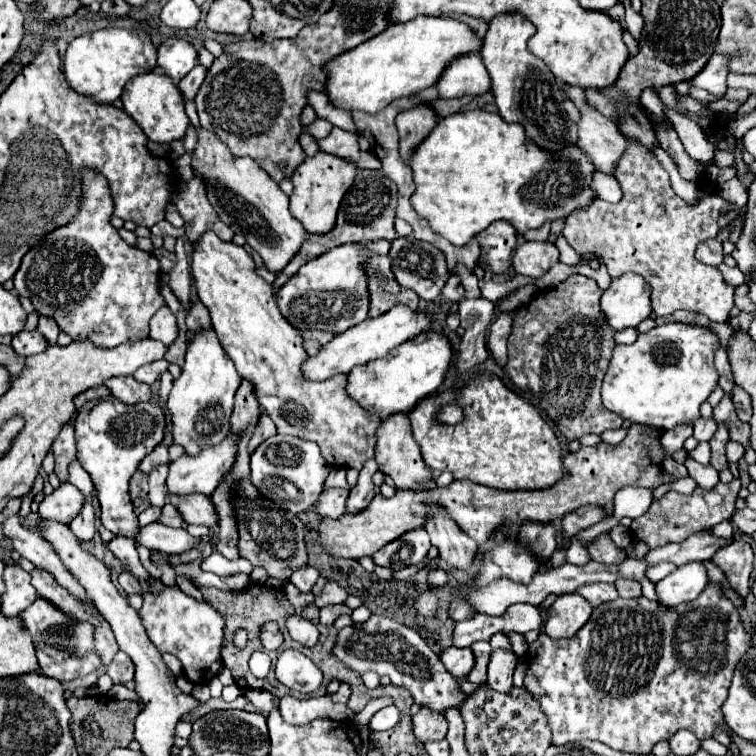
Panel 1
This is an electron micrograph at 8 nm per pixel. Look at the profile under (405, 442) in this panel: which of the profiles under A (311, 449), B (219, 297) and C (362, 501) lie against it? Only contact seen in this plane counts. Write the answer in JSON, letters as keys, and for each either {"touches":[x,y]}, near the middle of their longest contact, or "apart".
{"A":"apart","B":{"touches":[376,437]},"C":{"touches":[376,463]}}

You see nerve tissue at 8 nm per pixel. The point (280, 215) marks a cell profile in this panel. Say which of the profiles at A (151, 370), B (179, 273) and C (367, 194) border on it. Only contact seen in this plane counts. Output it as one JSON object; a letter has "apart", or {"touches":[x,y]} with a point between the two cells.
{"A":"apart","B":"apart","C":{"touches":[294,256]}}

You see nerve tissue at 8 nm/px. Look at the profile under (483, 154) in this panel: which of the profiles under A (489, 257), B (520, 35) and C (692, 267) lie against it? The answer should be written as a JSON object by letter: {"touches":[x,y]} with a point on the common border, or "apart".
{"A":{"touches":[498,220]},"B":{"touches":[529,139]},"C":{"touches":[580,206]}}

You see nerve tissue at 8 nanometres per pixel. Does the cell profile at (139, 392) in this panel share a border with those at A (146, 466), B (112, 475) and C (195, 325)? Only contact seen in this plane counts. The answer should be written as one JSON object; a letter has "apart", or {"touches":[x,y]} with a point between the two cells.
{"A":"apart","B":{"touches":[129,404]},"C":"apart"}

